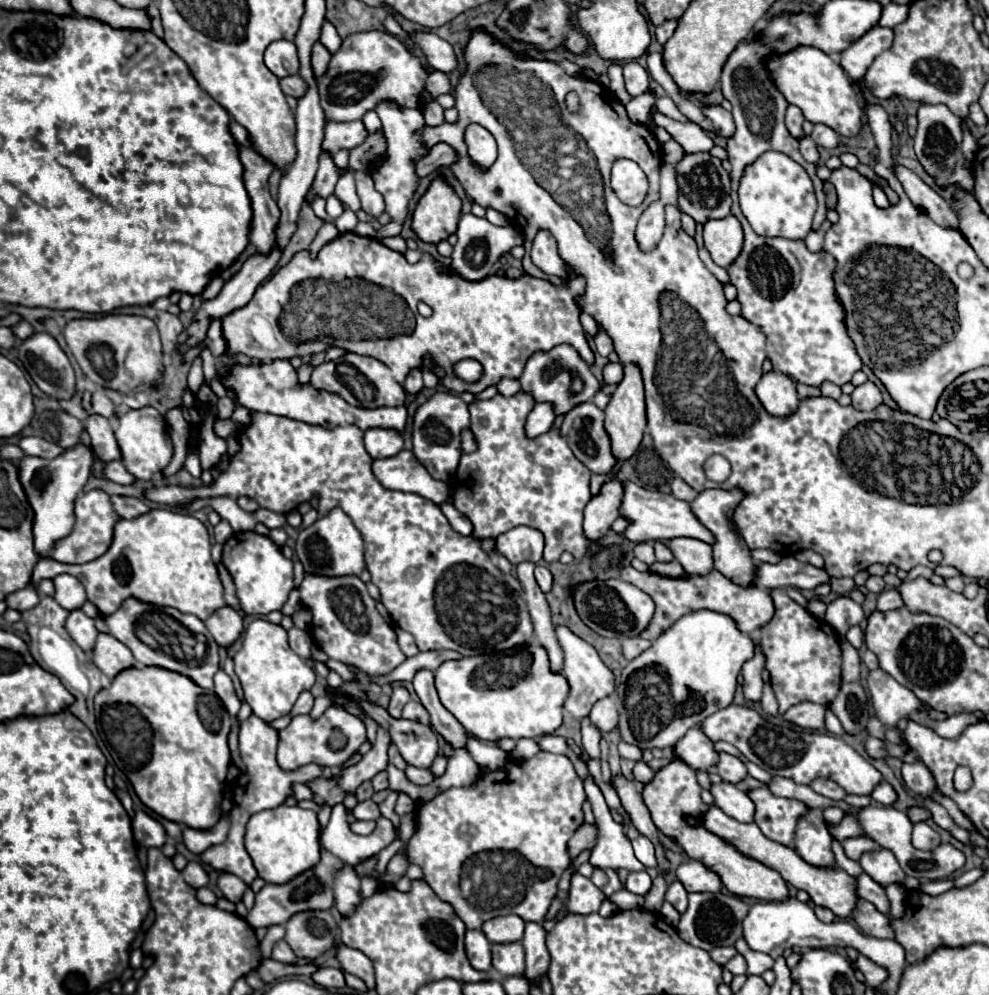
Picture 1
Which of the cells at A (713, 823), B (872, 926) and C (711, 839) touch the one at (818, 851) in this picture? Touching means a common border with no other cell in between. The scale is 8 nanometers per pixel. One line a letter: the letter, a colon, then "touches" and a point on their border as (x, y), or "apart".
A: touches (812, 864)
B: apart
C: apart

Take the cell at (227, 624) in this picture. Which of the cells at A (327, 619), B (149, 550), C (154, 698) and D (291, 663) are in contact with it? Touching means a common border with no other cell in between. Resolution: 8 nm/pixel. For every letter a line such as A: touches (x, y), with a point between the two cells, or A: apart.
A: apart
B: touches (214, 611)
C: apart
D: touches (241, 635)

